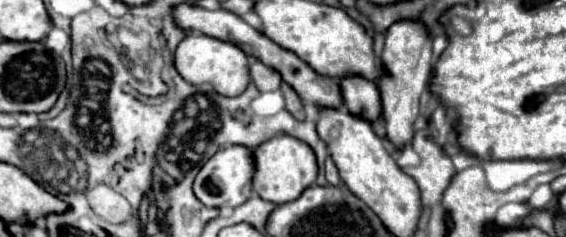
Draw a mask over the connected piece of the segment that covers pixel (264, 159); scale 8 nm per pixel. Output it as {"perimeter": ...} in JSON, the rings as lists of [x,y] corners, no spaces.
{"perimeter":[[[278,135],[274,139],[268,139],[266,143],[258,145],[254,151],[254,179],[252,185],[258,191],[258,195],[266,201],[272,201],[276,205],[294,201],[300,197],[300,193],[314,185],[316,175],[318,175],[318,165],[316,165],[316,155],[314,151],[302,143],[300,139],[294,139],[290,135]]]}

